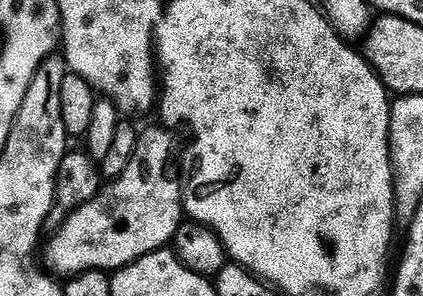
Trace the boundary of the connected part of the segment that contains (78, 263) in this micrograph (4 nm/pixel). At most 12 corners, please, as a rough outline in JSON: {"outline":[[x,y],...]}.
{"outline":[[114,178],[47,247],[56,276],[114,273],[174,240],[178,191]]}

